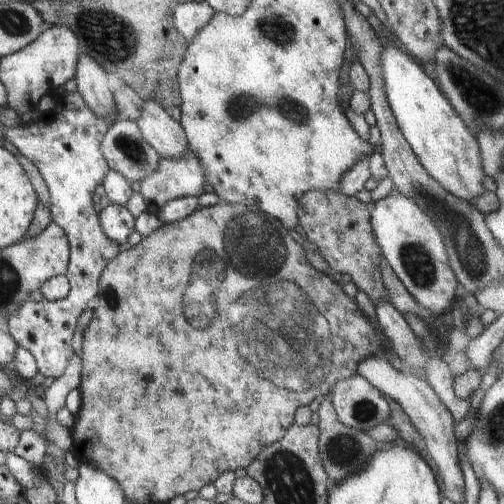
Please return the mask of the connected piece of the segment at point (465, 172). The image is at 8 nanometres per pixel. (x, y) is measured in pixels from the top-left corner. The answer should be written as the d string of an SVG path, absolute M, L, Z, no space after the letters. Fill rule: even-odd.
M384 44L380 61L390 110L422 167L449 194L465 202L482 196L486 188L480 146L450 106L428 68L389 44Z

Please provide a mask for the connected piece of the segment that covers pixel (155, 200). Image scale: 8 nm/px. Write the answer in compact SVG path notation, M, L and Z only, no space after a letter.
M188 148L188 154L184 152L184 158L164 158L160 170L156 170L156 174L141 183L141 194L150 206L150 212L152 204L162 211L172 200L192 196L199 198L206 178L198 154Z

